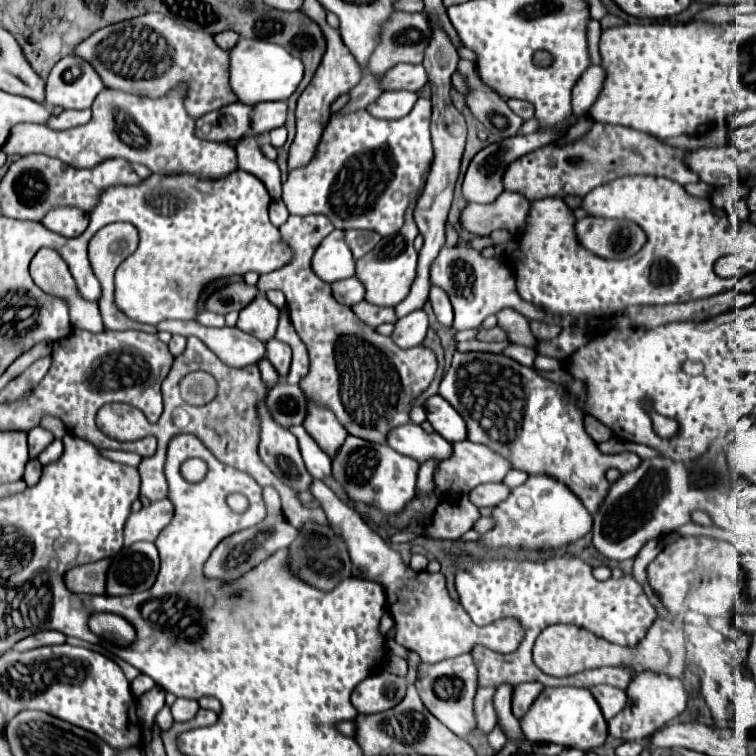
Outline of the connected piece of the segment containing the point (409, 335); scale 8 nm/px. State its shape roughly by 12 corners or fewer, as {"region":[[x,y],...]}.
{"region":[[424,310],[400,318],[390,338],[396,346],[420,346],[428,332]]}

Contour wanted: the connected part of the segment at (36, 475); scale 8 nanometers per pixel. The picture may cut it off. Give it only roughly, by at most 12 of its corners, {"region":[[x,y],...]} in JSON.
{"region":[[30,460],[24,470],[24,482],[34,486],[40,480],[42,464]]}

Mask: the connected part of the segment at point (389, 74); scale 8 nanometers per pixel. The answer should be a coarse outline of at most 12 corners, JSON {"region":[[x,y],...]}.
{"region":[[422,64],[382,74],[382,90],[418,92],[428,82]]}

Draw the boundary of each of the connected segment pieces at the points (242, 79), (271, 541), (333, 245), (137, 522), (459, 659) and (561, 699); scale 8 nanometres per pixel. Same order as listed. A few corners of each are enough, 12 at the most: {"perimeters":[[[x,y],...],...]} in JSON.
{"perimeters":[[[240,38],[230,86],[250,106],[286,100],[302,62],[278,44]],[[274,486],[264,488],[268,516],[222,540],[204,576],[232,582],[298,530],[286,522]],[[342,230],[322,240],[312,270],[330,284],[354,276]],[[170,500],[150,502],[130,514],[123,548],[154,542],[172,520]],[[470,654],[422,664],[416,690],[456,736],[476,728]],[[544,688],[522,716],[532,744],[584,752],[606,720],[588,688]]]}

